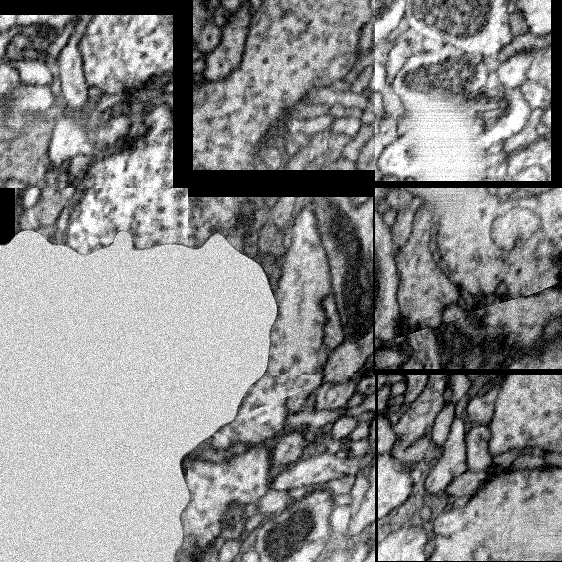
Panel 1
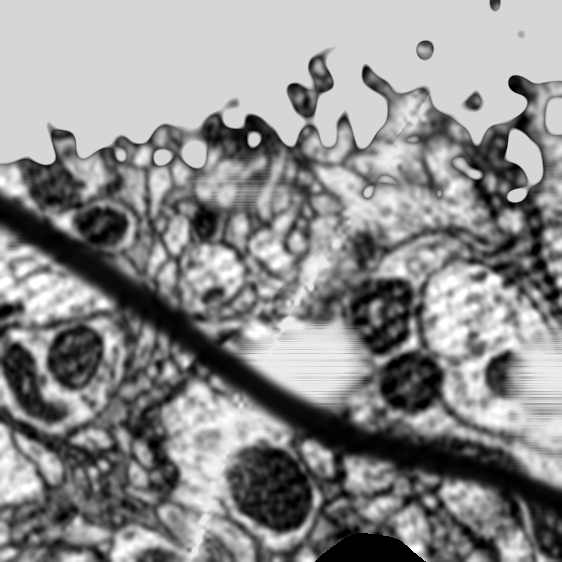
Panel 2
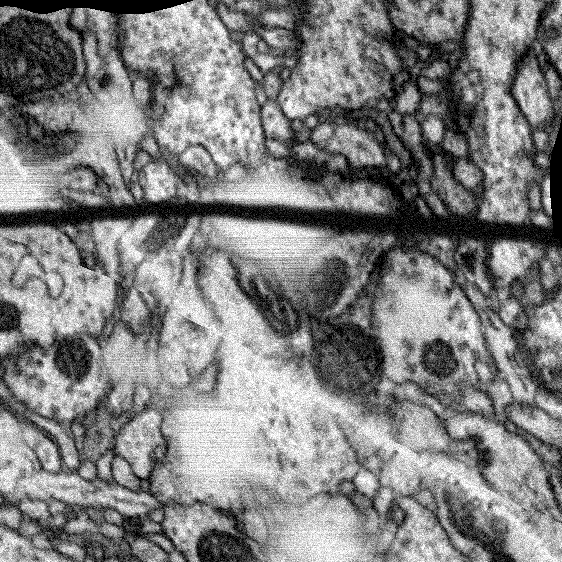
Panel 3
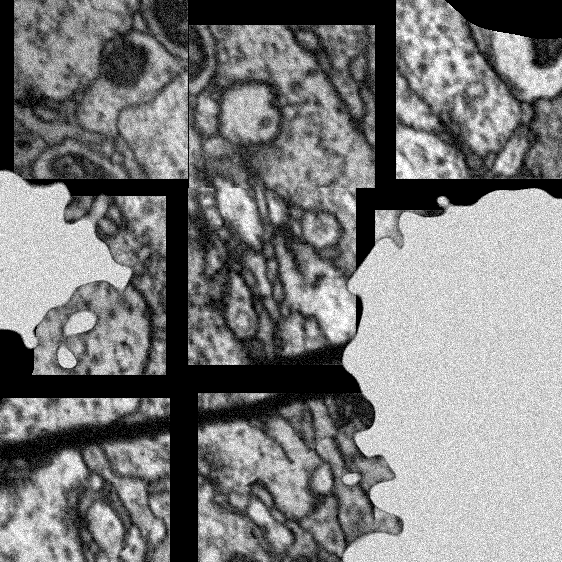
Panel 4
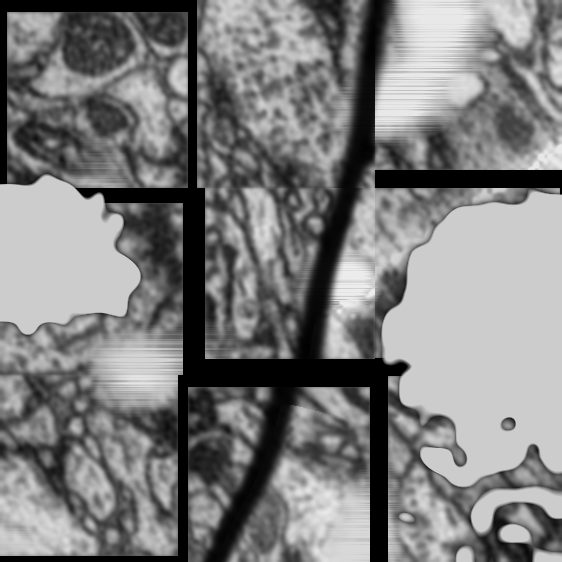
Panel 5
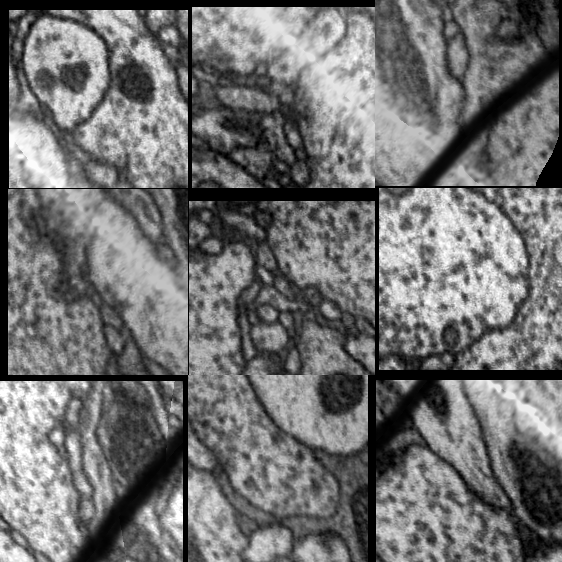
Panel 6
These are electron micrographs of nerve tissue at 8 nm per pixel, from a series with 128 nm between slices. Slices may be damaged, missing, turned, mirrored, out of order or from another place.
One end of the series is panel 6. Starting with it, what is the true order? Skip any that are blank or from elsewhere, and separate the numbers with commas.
6, 4, 5, 1, 3, 2

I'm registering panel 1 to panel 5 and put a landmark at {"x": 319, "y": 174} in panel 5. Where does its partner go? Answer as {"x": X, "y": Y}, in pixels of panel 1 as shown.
{"x": 259, "y": 123}

